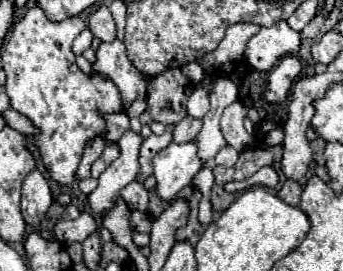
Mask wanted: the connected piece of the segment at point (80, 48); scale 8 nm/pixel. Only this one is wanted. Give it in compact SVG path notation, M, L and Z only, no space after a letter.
M85 27L85 29L77 35L77 39L73 41L73 53L75 53L75 55L81 55L87 47L91 47L91 41L93 41L93 33Z

